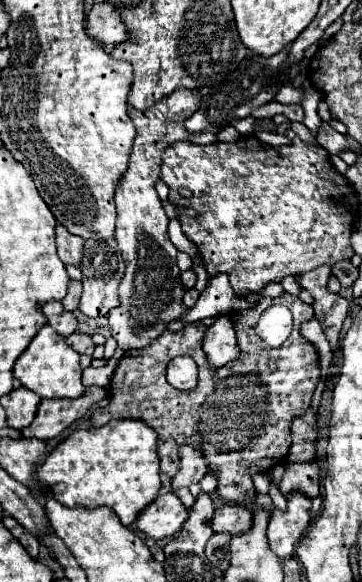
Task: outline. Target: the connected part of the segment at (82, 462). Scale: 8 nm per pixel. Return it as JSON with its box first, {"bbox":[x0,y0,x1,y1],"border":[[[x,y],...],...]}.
{"bbox":[37,419,161,525],"border":[[[115,419],[99,429],[81,429],[61,441],[49,457],[37,469],[39,481],[47,483],[59,503],[65,507],[85,507],[95,509],[105,505],[119,515],[123,525],[131,525],[139,511],[143,511],[159,493],[161,477],[159,477],[159,455],[157,455],[157,433],[153,427],[145,425],[139,419]]]}

